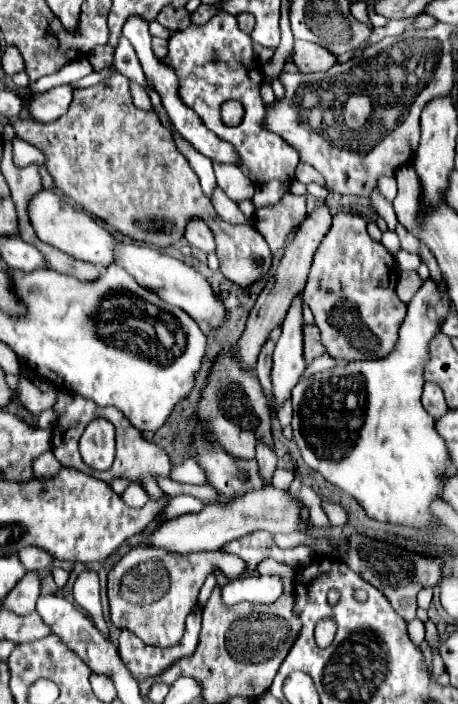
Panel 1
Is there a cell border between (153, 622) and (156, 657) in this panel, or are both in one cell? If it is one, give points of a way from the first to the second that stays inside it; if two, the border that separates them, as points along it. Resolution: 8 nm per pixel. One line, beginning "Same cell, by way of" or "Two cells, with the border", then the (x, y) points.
Two cells, with the border (121, 631), (129, 630), (136, 634), (142, 642), (152, 646), (160, 648), (172, 647), (182, 639), (185, 621), (189, 613), (197, 605)

